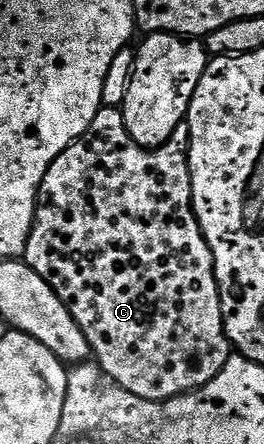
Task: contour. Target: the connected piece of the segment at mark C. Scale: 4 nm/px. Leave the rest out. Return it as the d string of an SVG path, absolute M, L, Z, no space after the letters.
M103 106L96 112L96 120L92 120L92 124L88 124L88 132L84 132L84 136L80 136L80 140L76 140L68 148L64 148L64 152L60 152L60 156L56 156L56 160L52 160L52 168L48 168L48 172L44 176L44 180L38 189L38 203L34 209L34 223L30 229L30 235L26 241L26 252L24 261L32 268L32 272L36 272L47 282L56 292L56 296L60 296L60 300L64 304L64 308L68 308L68 312L72 312L72 320L76 320L76 324L80 324L80 332L84 332L84 336L88 336L88 344L90 345L90 353L93 361L100 367L103 375L109 378L111 382L120 384L120 388L124 388L128 392L132 392L132 396L140 396L140 400L152 400L153 402L163 402L169 398L175 398L181 394L187 394L193 390L200 390L204 384L208 384L219 374L224 368L224 364L232 357L232 347L230 339L226 337L226 329L222 323L222 309L220 308L220 292L218 291L218 281L214 275L214 257L206 243L206 237L202 235L202 229L198 223L198 218L194 215L194 201L192 200L192 180L190 179L190 133L185 124L176 128L174 135L163 144L147 148L136 144L136 140L132 140L132 136L128 132L128 128L124 124L124 116L121 109L117 106Z

